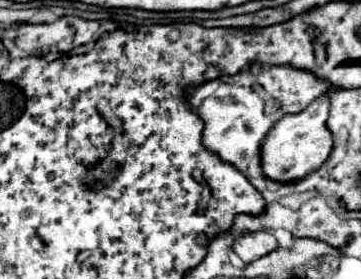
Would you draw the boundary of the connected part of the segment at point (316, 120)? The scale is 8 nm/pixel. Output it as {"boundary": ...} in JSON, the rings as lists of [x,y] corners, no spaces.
{"boundary":[[[320,97],[302,112],[284,115],[280,121],[272,125],[260,149],[262,171],[266,173],[268,179],[278,183],[294,183],[294,181],[306,179],[310,173],[322,167],[334,143],[332,134],[326,127],[329,110],[328,97]]]}

